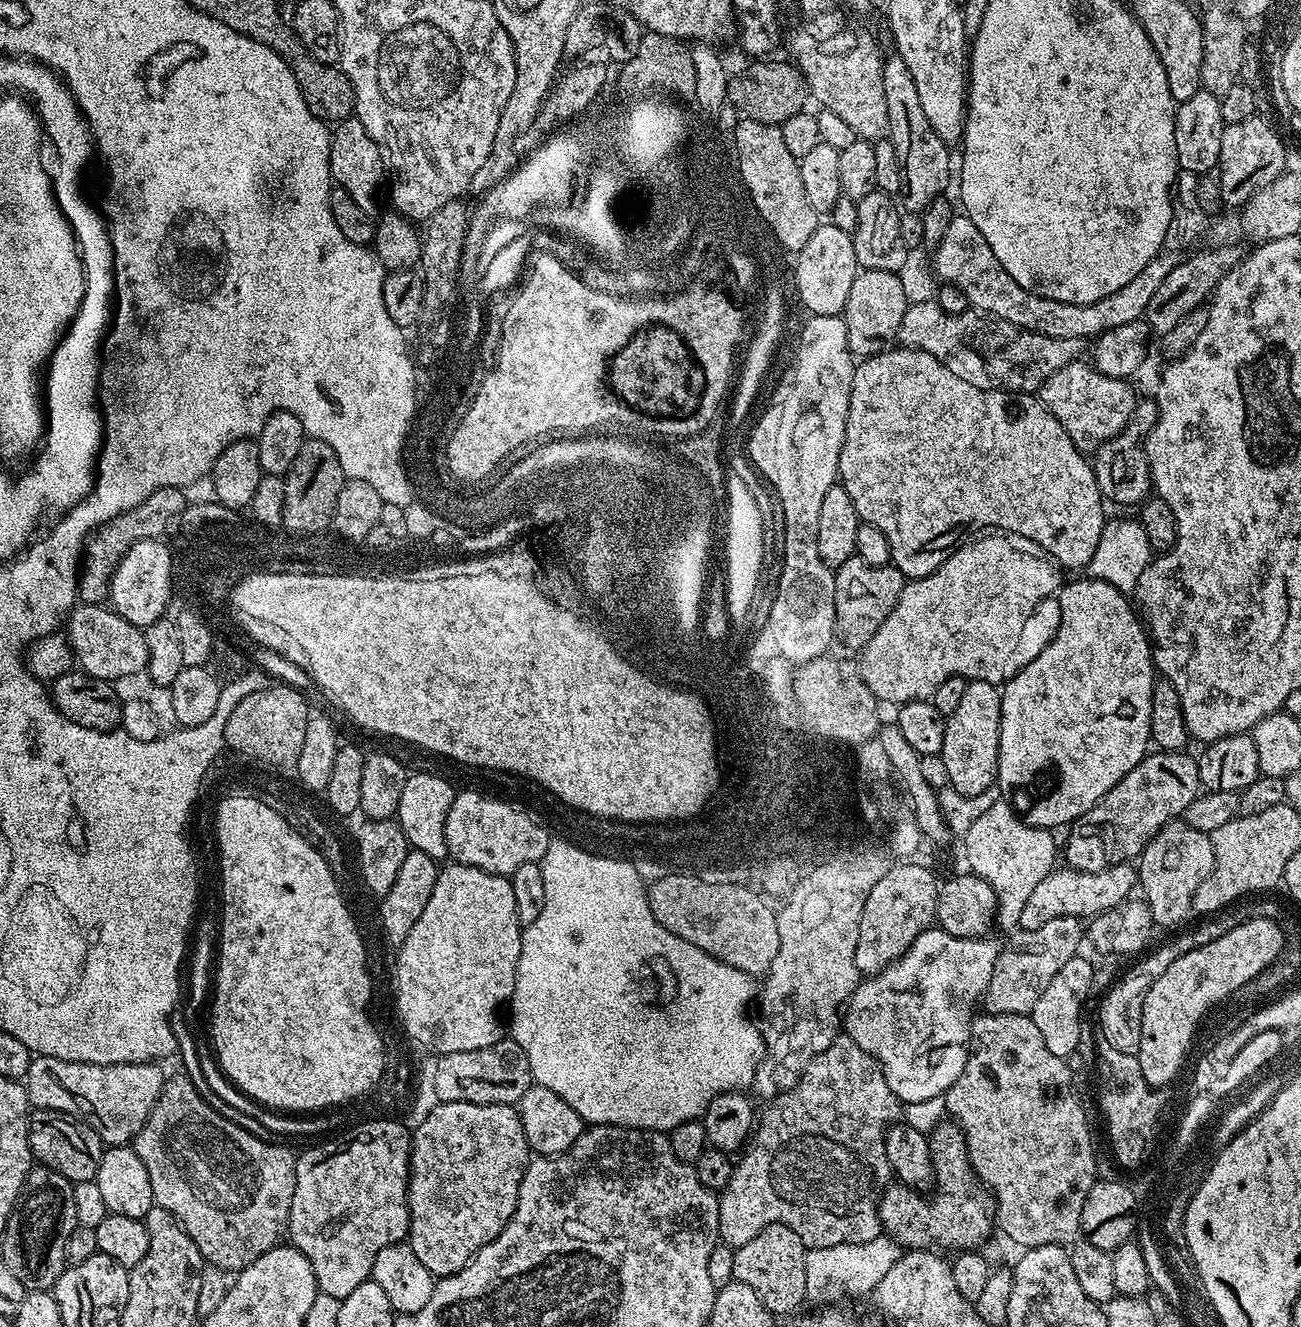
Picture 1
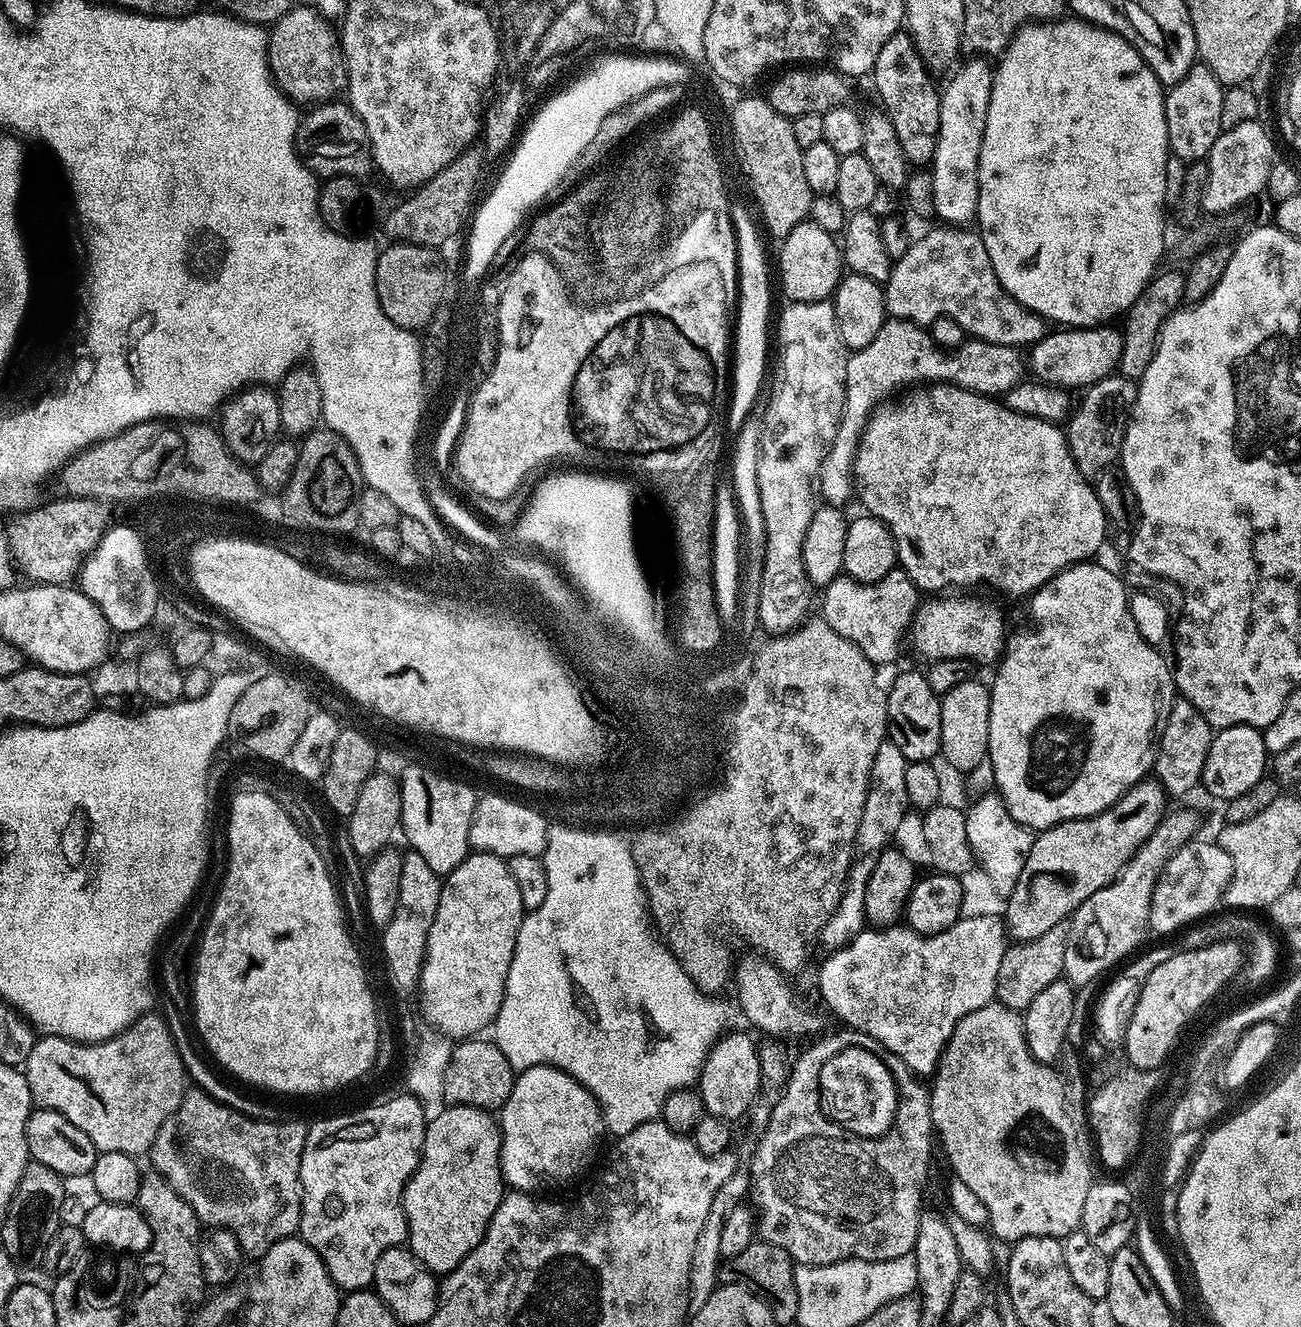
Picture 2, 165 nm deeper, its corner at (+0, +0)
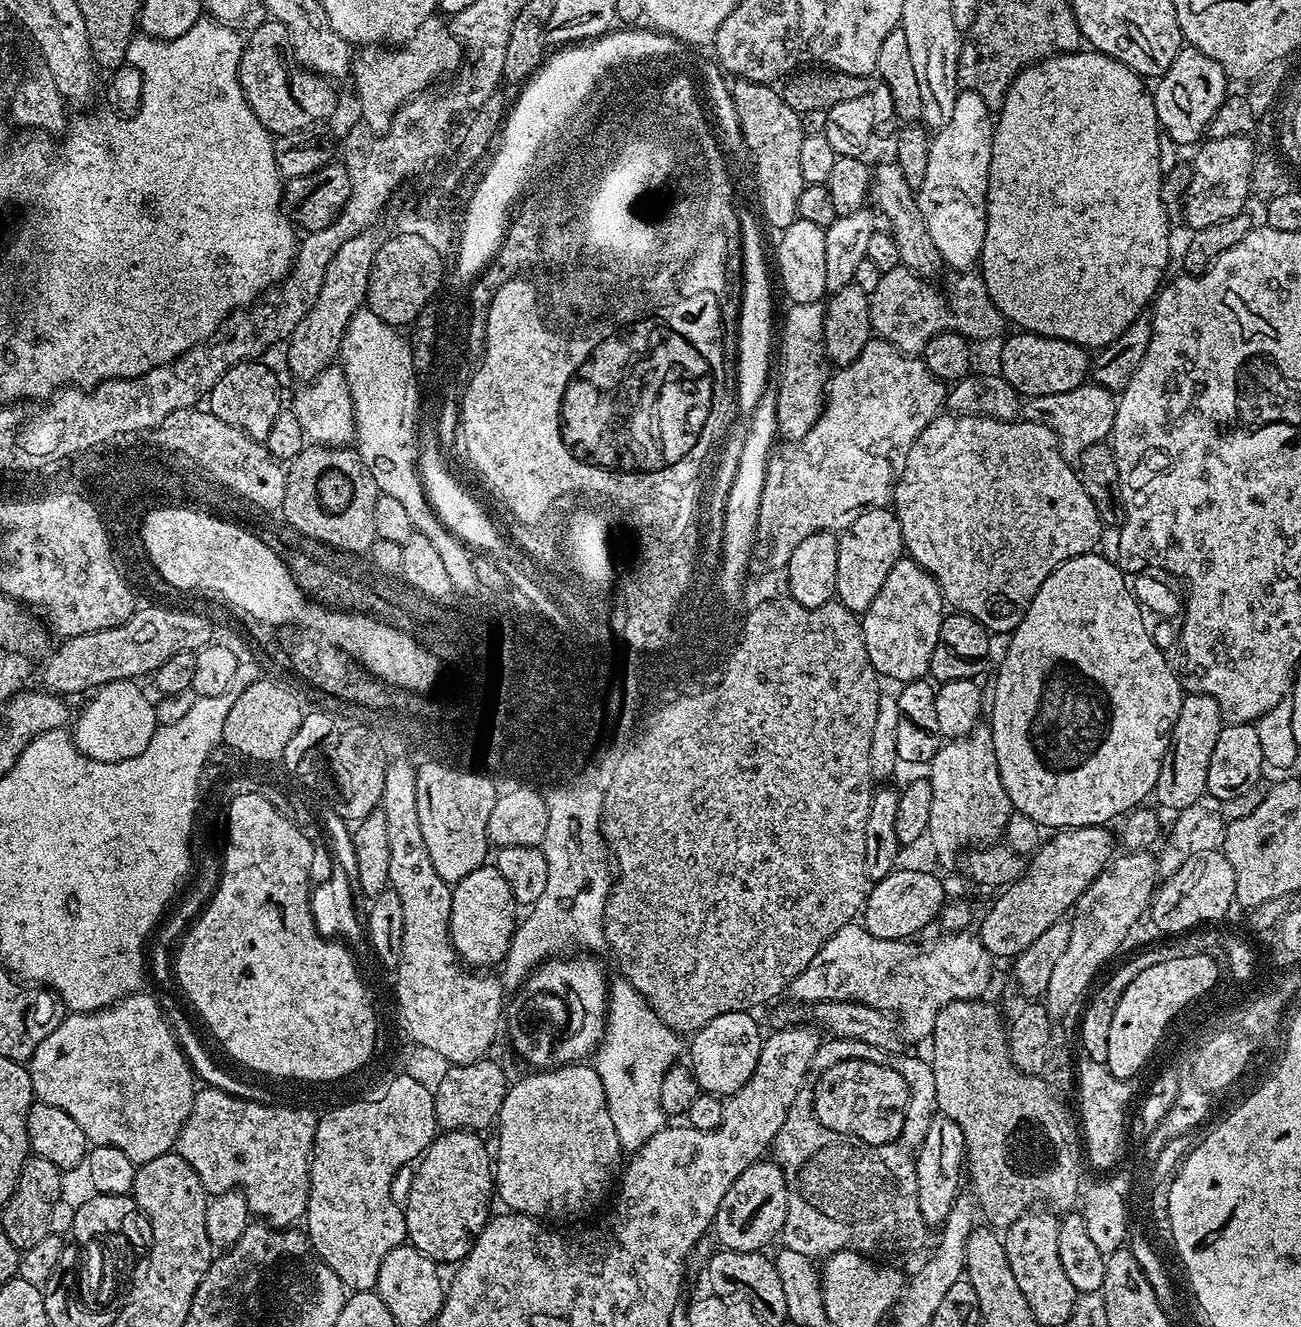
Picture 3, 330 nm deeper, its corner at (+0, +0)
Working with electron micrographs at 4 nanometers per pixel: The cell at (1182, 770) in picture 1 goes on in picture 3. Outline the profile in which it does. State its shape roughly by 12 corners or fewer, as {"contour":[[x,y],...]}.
{"contour":[[1104,826],[1031,853],[978,929],[1016,957],[1075,909],[1113,859]]}

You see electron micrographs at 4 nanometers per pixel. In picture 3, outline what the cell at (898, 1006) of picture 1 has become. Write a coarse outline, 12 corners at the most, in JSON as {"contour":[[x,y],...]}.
{"contour":[[847,924],[794,978],[808,1006],[856,1000],[927,1041],[992,984],[971,931],[929,948]]}

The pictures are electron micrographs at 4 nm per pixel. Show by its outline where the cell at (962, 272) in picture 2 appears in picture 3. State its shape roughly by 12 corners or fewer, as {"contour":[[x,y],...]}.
{"contour":[[901,266],[868,302],[873,333],[923,353],[942,326],[972,342],[1006,321],[983,275],[936,286]]}

